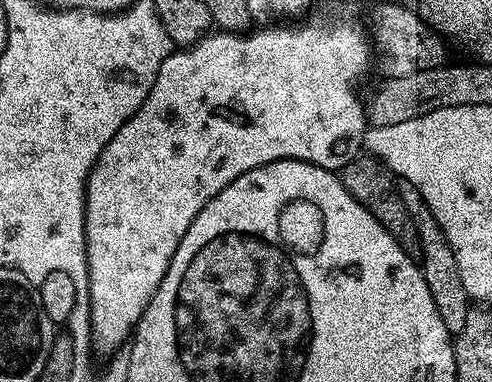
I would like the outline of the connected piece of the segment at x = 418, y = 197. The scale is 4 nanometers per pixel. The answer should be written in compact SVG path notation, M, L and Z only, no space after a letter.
M397 179L396 189L406 210L410 210L410 218L418 230L420 243L418 263L426 278L426 286L430 286L430 298L434 298L434 306L438 306L438 314L442 314L442 322L446 322L446 330L453 334L460 332L462 326L466 326L470 301L462 286L462 278L458 274L458 262L454 262L454 250L450 250L450 242L446 242L446 234L442 234L442 226L438 226L438 218L430 214L430 206L426 206L422 194L418 194L418 186L414 186L414 182Z

